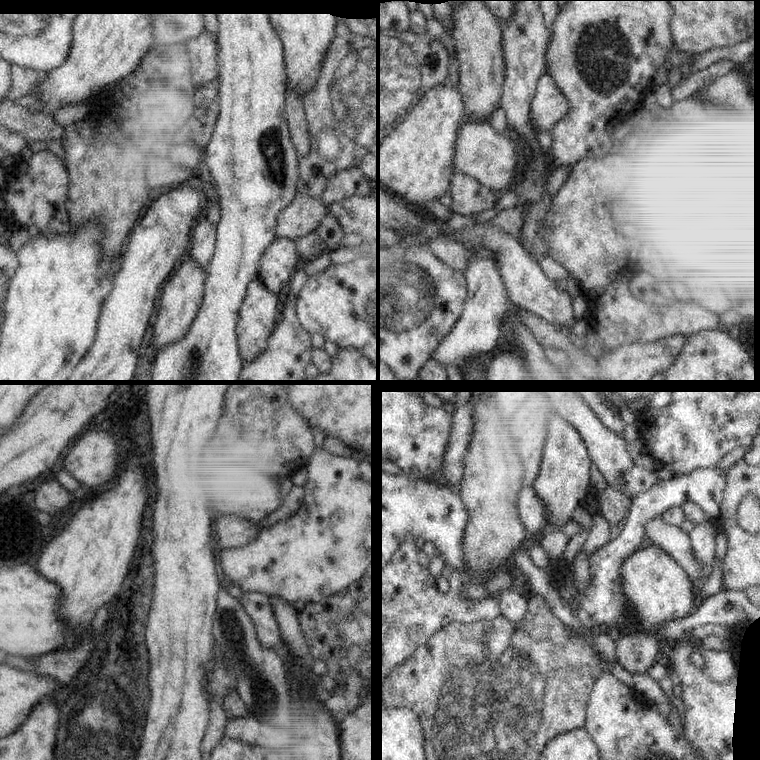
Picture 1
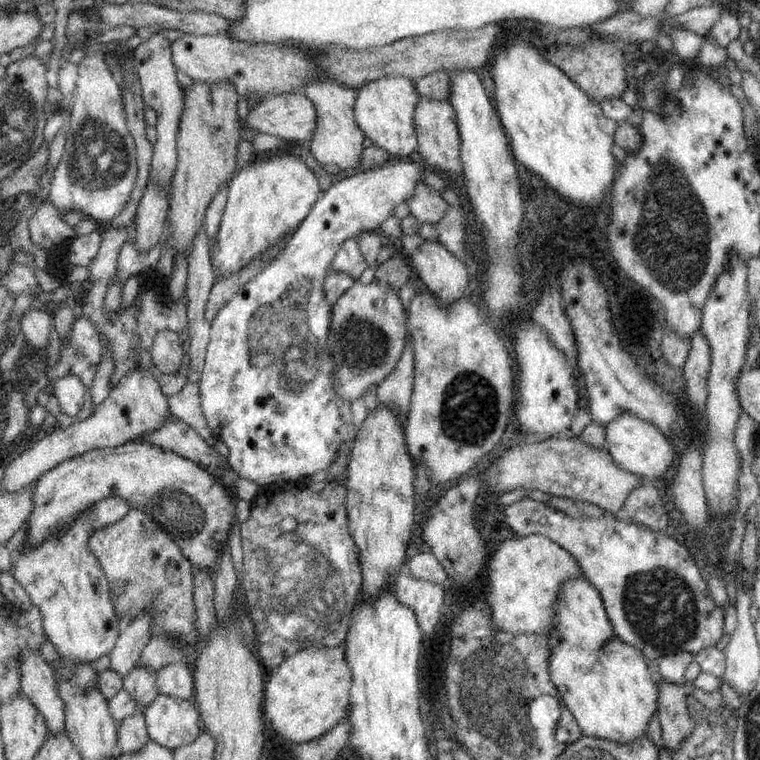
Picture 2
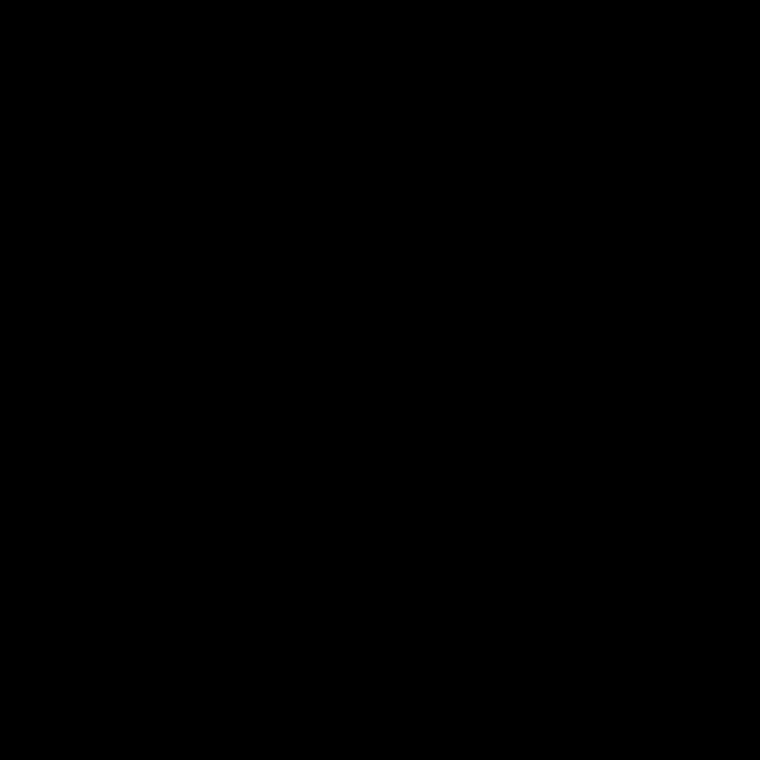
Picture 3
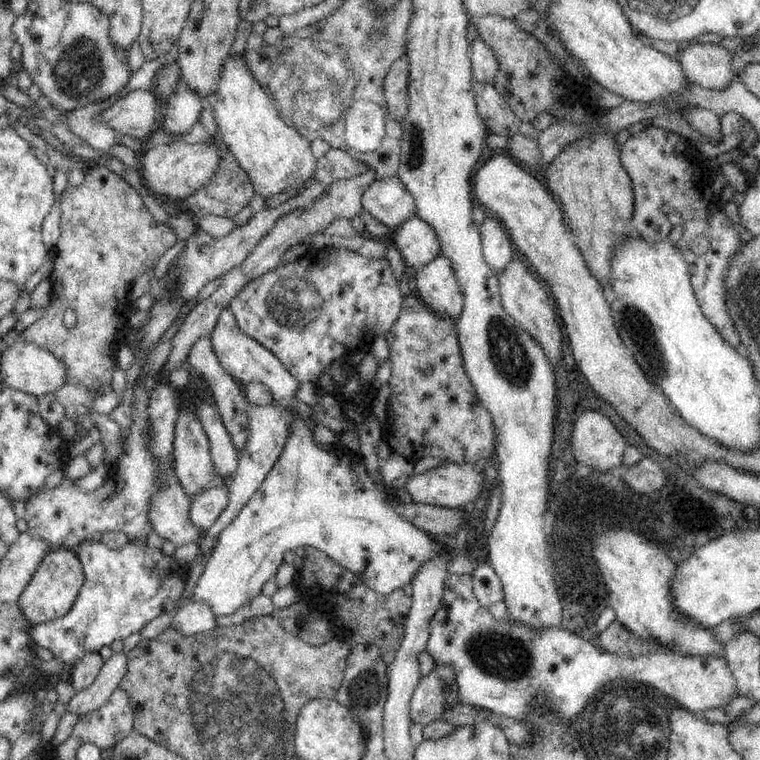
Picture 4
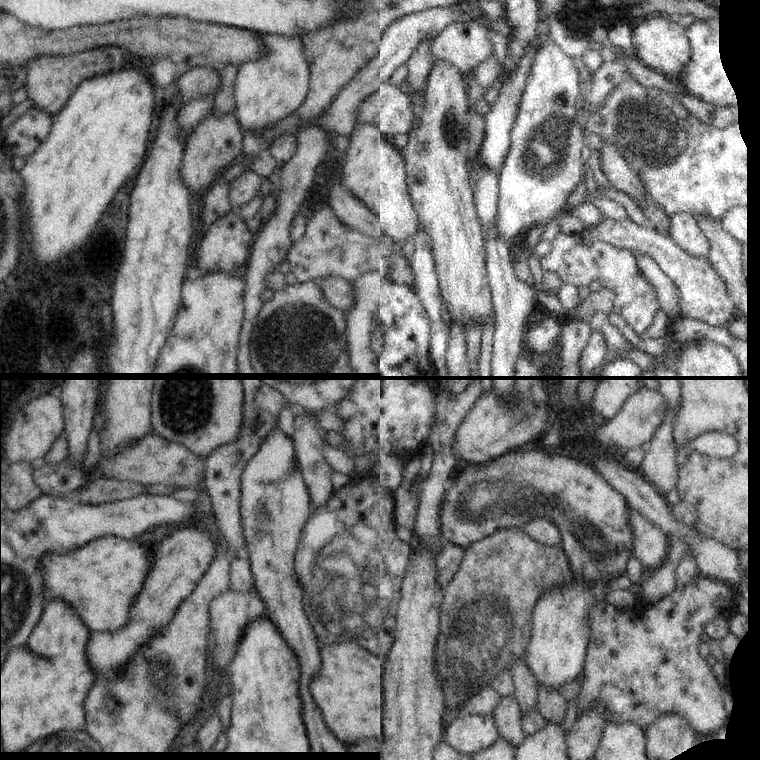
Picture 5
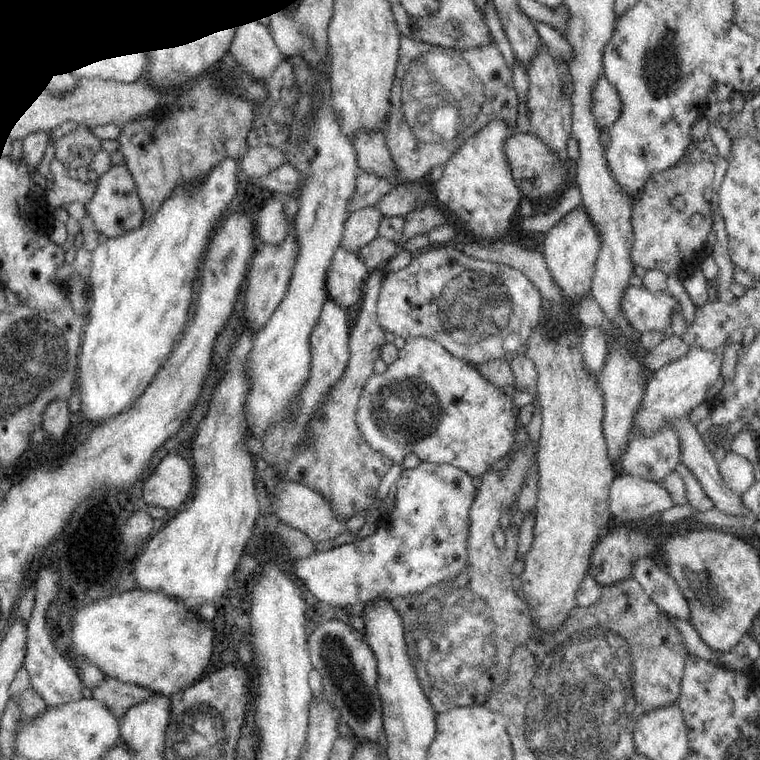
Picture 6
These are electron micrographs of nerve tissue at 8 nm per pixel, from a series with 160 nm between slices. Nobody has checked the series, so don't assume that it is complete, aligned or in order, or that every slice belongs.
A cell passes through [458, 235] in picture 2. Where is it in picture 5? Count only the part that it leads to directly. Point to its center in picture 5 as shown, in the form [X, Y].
[216, 203]

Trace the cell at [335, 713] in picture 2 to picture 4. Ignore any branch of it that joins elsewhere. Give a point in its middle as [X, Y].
[328, 736]

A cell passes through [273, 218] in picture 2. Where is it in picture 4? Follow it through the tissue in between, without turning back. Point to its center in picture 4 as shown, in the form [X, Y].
[276, 158]

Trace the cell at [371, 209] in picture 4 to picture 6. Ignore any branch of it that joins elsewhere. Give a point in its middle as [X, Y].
[360, 228]

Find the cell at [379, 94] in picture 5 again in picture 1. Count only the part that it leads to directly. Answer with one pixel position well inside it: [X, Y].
[490, 157]

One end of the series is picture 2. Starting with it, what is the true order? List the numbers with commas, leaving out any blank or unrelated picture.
2, 5, 6, 1, 4

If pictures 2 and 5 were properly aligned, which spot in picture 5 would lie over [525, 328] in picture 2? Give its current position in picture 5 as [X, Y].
[129, 323]

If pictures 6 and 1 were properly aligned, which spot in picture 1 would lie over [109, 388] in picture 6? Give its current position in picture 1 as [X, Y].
[30, 372]

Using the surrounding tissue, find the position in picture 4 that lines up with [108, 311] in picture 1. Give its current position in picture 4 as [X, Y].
[592, 288]

